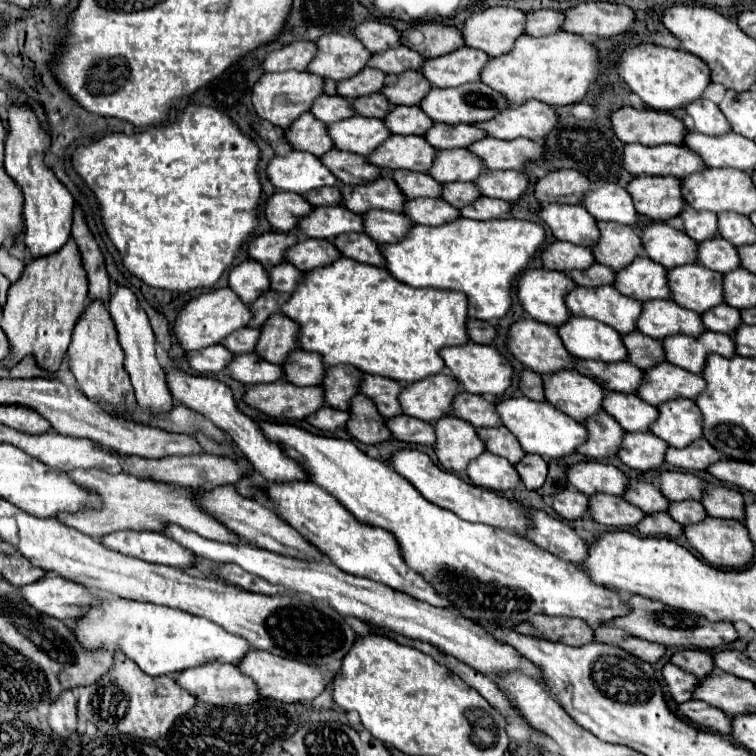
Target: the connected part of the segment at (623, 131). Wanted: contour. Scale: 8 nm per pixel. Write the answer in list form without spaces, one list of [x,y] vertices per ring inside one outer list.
[[[630,106],[618,108],[612,112],[612,128],[616,136],[624,144],[644,144],[644,146],[660,146],[660,144],[684,144],[688,128],[682,120],[668,112],[656,110],[634,110]]]

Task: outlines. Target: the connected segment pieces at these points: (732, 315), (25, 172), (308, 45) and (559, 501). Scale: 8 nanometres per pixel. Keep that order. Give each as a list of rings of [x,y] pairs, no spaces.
[[[720,304],[708,312],[702,314],[702,322],[706,330],[722,332],[722,334],[734,334],[736,328],[742,324],[738,308],[732,308],[728,304]]]
[[[10,104],[8,108],[8,138],[6,138],[6,172],[24,192],[24,242],[32,256],[46,256],[64,246],[72,226],[74,198],[56,174],[44,164],[44,156],[50,148],[50,132],[42,128],[42,122],[28,104]]]
[[[302,40],[302,42],[292,42],[272,54],[264,60],[264,70],[266,72],[284,72],[284,70],[306,70],[308,64],[314,60],[318,52],[318,46],[314,42]]]
[[[566,488],[554,494],[552,508],[566,520],[578,520],[590,510],[590,500],[576,488]]]

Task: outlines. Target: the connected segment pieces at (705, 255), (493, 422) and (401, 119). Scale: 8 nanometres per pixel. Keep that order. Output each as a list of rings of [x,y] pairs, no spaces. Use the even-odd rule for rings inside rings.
[[[720,236],[698,244],[698,262],[704,264],[706,268],[722,272],[722,274],[732,272],[742,266],[736,246]]]
[[[470,392],[458,394],[458,398],[454,400],[454,416],[468,420],[474,428],[492,428],[502,424],[496,412],[496,404]]]
[[[394,106],[392,112],[384,118],[384,122],[394,134],[426,134],[434,126],[434,120],[424,116],[424,110],[418,106]]]

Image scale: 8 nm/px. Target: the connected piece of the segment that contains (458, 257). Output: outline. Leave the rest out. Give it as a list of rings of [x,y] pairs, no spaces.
[[[462,218],[444,226],[416,226],[410,230],[410,234],[398,242],[398,244],[386,244],[382,246],[382,252],[386,256],[386,270],[398,278],[400,282],[406,282],[416,288],[436,288],[436,290],[456,290],[464,292],[470,300],[468,314],[478,320],[500,320],[508,314],[512,308],[512,294],[518,276],[528,270],[534,256],[542,252],[546,244],[546,230],[536,222],[524,222],[516,218],[500,218],[500,220],[470,220]]]

